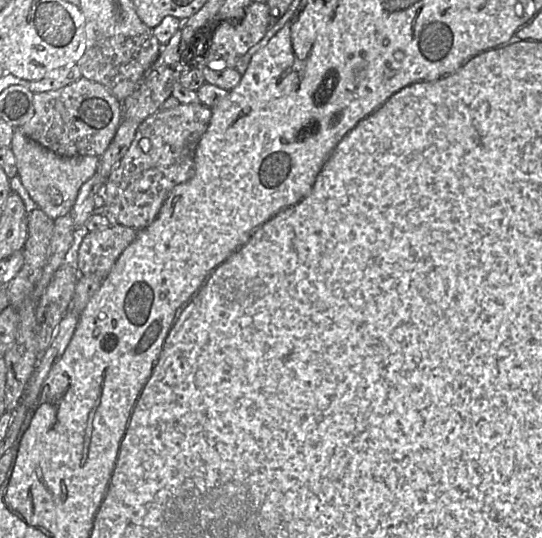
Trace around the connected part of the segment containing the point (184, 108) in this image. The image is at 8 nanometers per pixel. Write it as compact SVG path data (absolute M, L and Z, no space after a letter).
M201 103L179 104L170 109L160 107L139 124L128 151L103 186L105 205L118 224L148 227L171 190L195 175L195 152L211 115L211 108Z

